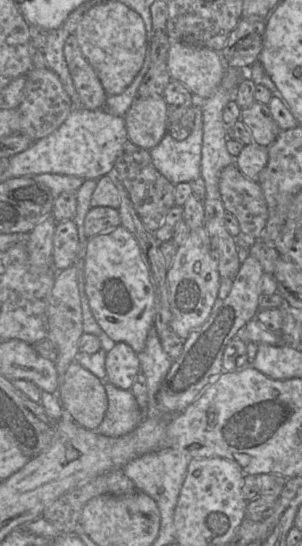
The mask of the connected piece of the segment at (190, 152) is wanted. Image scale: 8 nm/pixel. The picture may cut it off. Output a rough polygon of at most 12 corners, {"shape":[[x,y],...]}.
{"shape":[[195,105],[192,132],[166,133],[149,150],[153,165],[173,185],[200,177],[203,120]]}

